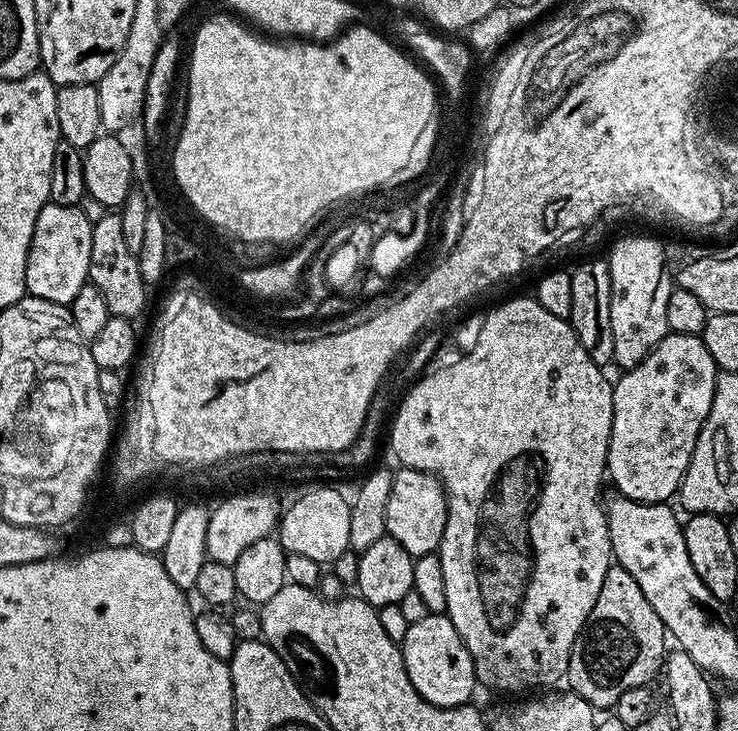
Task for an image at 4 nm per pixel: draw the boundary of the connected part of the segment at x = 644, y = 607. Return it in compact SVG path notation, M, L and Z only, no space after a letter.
M613 563L612 567L606 570L602 590L598 590L598 598L594 602L594 610L590 610L582 630L576 636L566 673L567 687L586 698L586 702L590 702L593 709L615 709L616 703L626 690L651 685L650 682L655 676L657 679L666 659L664 640L666 641L666 633L662 618L658 618L658 614L654 614L654 606L646 602L642 586L638 586L638 582L630 578L630 573L622 565Z

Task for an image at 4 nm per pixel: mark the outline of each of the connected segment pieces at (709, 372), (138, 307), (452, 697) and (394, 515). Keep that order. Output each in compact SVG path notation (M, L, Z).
M669 331L668 335L662 338L662 342L658 342L658 346L654 346L654 350L650 350L650 354L646 354L646 358L642 362L638 362L638 366L627 369L621 375L624 377L612 384L612 429L610 430L610 442L608 443L606 476L610 484L612 480L613 486L616 487L615 491L619 495L630 498L634 502L662 504L671 501L679 493L680 484L684 481L684 475L688 472L688 463L697 455L698 445L701 443L700 431L706 422L706 414L710 414L710 402L716 400L714 398L714 386L716 385L717 375L716 363L714 358L710 358L710 350L706 350L703 335Z
M108 214L92 226L88 278L102 294L102 298L106 298L106 306L113 316L132 320L143 310L148 300L149 289L140 273L137 253L129 250L122 239L122 218L118 214Z
M430 614L422 618L422 622L409 624L402 651L410 682L414 682L414 690L418 690L426 702L443 708L457 708L473 699L472 691L478 688L474 662L448 615Z
M400 466L395 469L389 501L386 502L385 530L394 542L398 542L398 546L402 546L402 550L406 550L413 558L433 555L442 542L447 513L448 496L438 476L417 468Z

